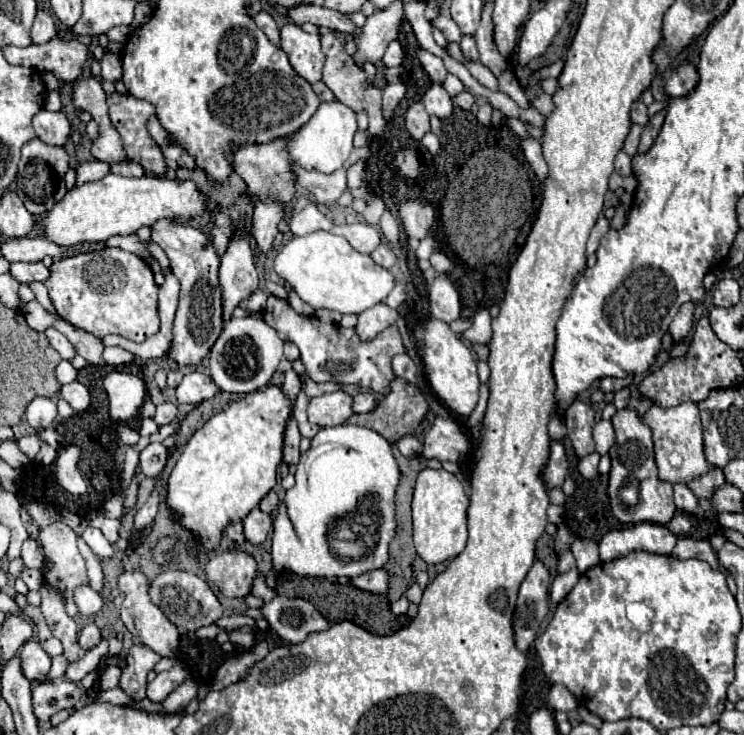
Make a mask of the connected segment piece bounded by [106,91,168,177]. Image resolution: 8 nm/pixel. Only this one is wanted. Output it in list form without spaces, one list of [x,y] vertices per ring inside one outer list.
[[[118,91],[108,93],[106,99],[108,99],[108,115],[112,121],[112,127],[118,131],[118,135],[122,139],[122,149],[124,149],[128,161],[140,163],[148,175],[156,175],[156,177],[164,175],[168,171],[168,165],[166,165],[162,147],[152,139],[152,135],[148,133],[148,127],[146,127],[148,119],[154,115],[154,105],[142,101],[134,95],[122,95]]]

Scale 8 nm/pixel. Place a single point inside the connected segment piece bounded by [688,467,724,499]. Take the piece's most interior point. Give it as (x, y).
(703, 485)

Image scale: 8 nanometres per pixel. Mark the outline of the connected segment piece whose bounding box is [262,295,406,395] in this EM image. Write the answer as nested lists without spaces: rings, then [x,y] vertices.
[[[268,295],[268,307],[264,309],[262,317],[270,327],[276,329],[282,341],[292,341],[300,349],[300,359],[312,381],[316,383],[338,381],[338,383],[360,385],[364,389],[382,395],[390,393],[390,381],[396,377],[392,371],[392,357],[398,353],[406,353],[404,337],[398,325],[388,327],[370,341],[362,341],[354,327],[346,329],[340,325],[322,323],[314,315],[310,317],[298,315],[286,299],[278,299],[274,295]]]

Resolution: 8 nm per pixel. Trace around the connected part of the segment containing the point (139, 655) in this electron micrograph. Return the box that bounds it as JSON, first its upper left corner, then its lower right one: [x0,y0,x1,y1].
[118,645,162,701]

